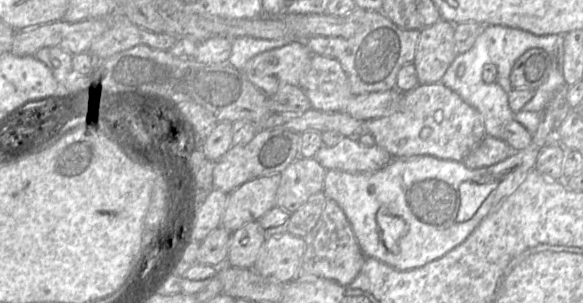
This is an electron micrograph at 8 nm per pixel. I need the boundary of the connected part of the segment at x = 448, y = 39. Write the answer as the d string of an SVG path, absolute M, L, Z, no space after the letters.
M444 19L419 31L411 62L420 84L439 82L458 53L454 46L454 24Z

